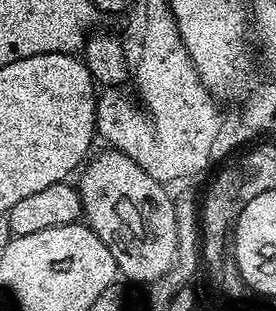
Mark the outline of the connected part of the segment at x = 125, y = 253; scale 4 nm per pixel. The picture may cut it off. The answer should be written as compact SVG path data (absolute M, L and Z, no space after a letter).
M115 150L103 151L97 151L79 173L82 216L94 234L106 242L110 254L114 254L119 275L144 286L172 267L176 251L176 205L173 197L168 197L164 189L167 187L150 178L129 156Z

